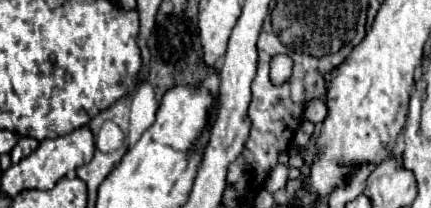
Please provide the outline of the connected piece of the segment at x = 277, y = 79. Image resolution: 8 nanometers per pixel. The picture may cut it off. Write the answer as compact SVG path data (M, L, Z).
M276 55L270 61L270 81L282 85L292 75L292 59L288 55Z

